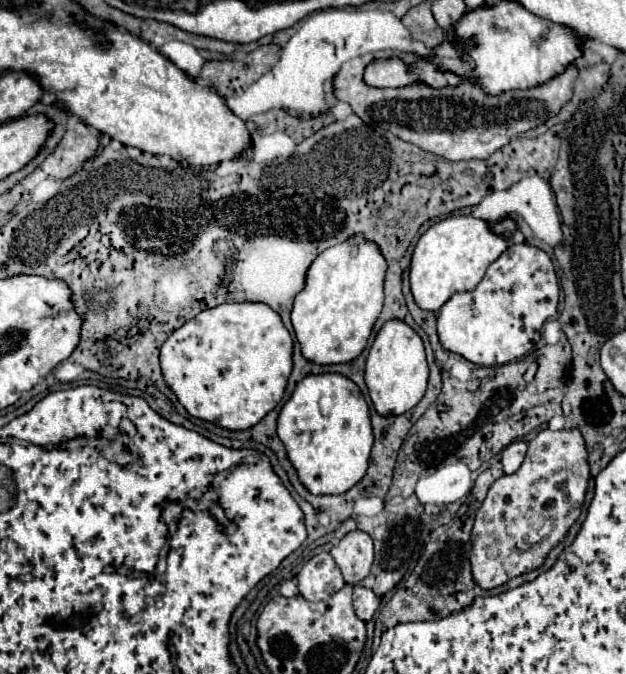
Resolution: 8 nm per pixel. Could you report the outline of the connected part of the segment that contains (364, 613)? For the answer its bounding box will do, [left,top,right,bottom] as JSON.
[354,585,380,621]

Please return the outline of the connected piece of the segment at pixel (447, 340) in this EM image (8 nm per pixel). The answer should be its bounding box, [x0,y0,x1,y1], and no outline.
[438,243,560,367]

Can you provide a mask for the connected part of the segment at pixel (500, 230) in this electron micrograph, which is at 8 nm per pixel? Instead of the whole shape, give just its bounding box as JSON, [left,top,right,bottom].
[490,219,516,239]

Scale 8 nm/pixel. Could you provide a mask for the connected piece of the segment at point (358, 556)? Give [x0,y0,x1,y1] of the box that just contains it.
[330,531,374,585]

